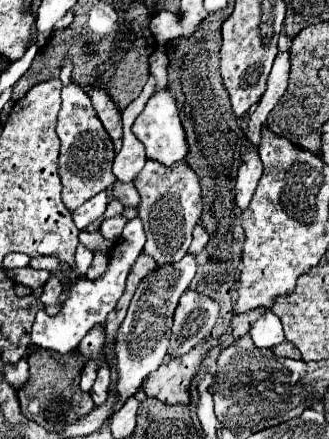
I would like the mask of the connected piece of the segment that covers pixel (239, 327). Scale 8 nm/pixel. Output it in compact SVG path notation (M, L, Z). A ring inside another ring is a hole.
M259 307L259 309L253 309L253 311L247 311L247 313L241 313L241 315L235 315L233 317L233 335L245 335L249 329L251 329L251 325L259 319L259 315L263 313L265 309L263 307Z

